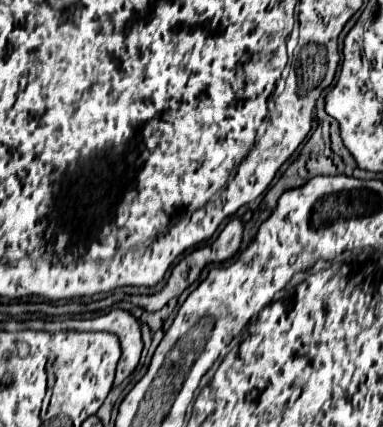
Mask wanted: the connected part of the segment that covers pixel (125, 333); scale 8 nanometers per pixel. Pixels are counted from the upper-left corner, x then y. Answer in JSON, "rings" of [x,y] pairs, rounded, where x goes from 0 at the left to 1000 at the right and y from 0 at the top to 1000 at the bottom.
{"rings":[[[295,724],[279,738],[248,742],[248,747],[217,747],[217,752],[170,752],[164,770],[196,770],[196,775],[279,775],[311,789],[316,799],[316,817],[321,817],[321,836],[305,850],[305,874],[300,874],[300,892],[321,892],[332,888],[368,836],[368,817],[373,817],[373,799],[368,799],[368,761],[363,752],[321,724]]]}

